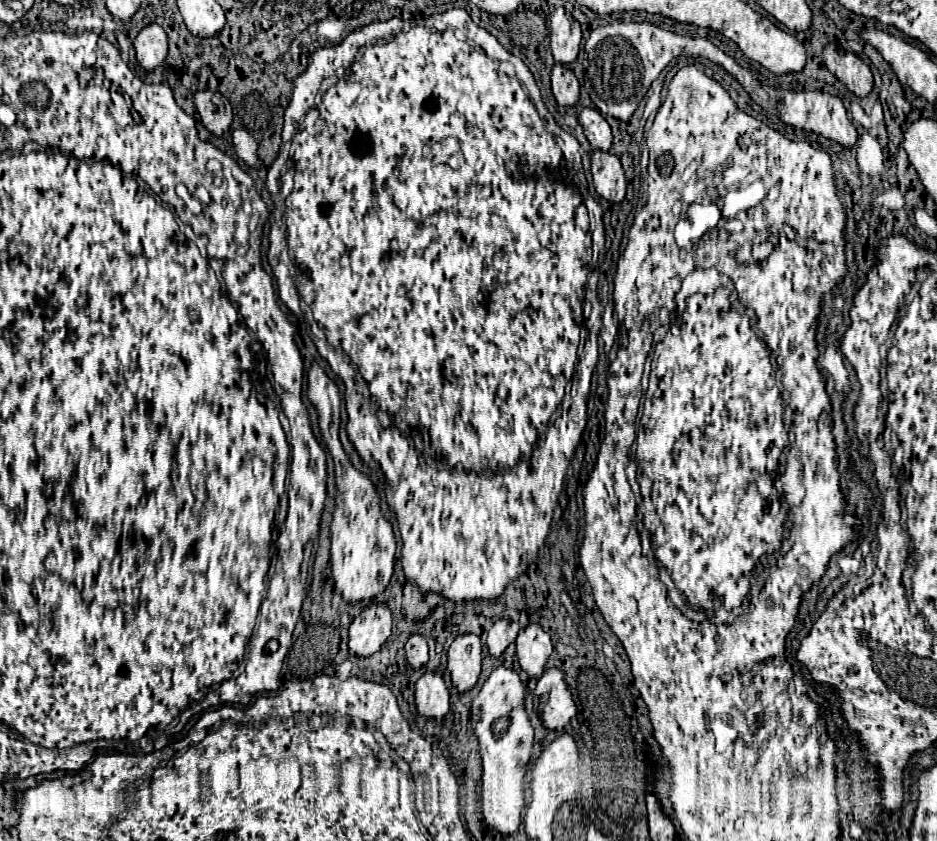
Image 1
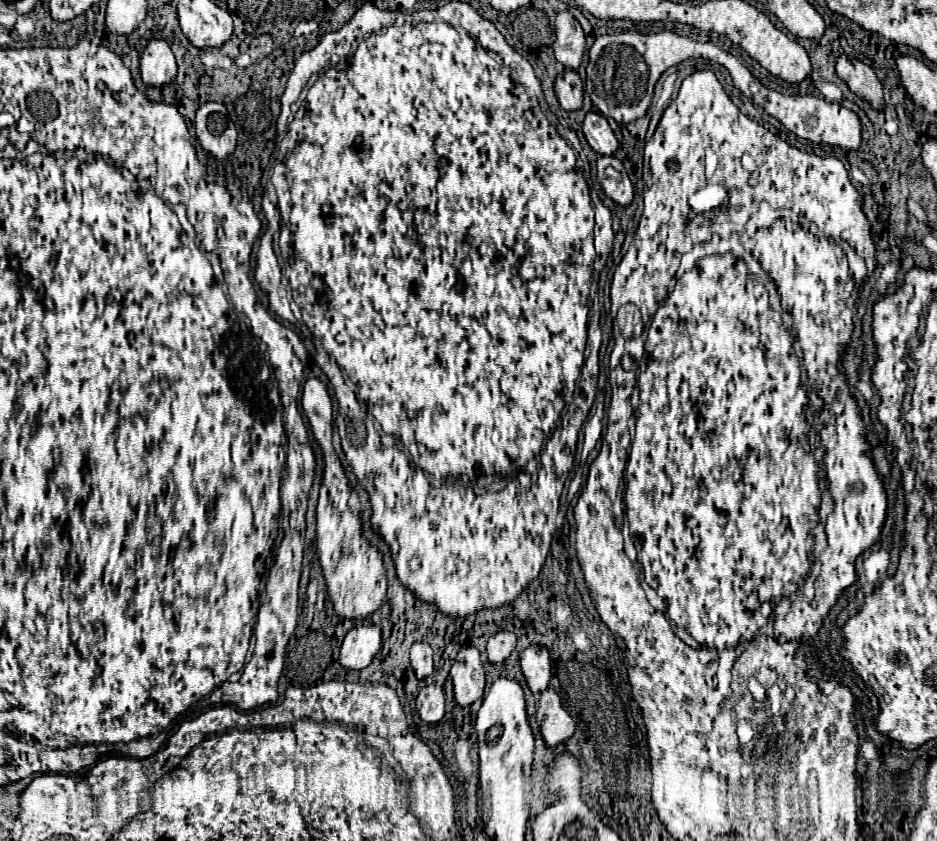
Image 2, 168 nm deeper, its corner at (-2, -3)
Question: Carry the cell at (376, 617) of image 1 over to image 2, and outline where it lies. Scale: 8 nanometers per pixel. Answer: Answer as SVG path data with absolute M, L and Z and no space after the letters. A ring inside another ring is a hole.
M375 624L355 626L345 634L339 662L345 668L361 670L371 664L373 656L379 650L381 650L381 628Z

